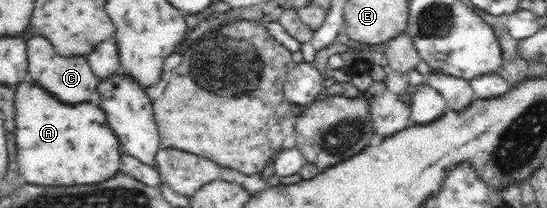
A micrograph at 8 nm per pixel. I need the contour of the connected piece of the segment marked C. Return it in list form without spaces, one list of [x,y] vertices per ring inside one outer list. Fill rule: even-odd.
[[[36,34],[28,39],[29,74],[34,81],[45,85],[64,103],[88,102],[99,85],[99,78],[94,74],[88,58],[84,54],[62,54],[48,36]]]

